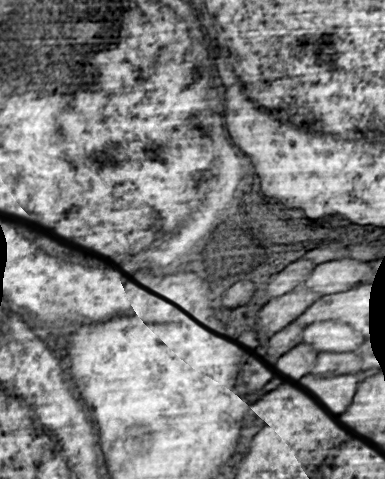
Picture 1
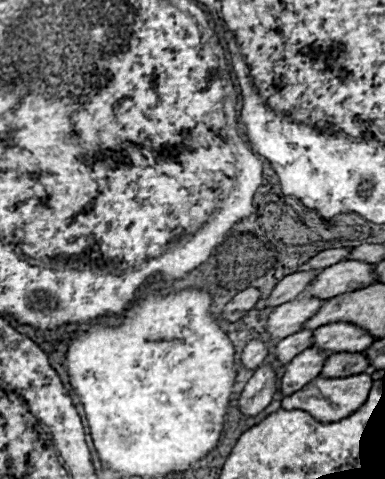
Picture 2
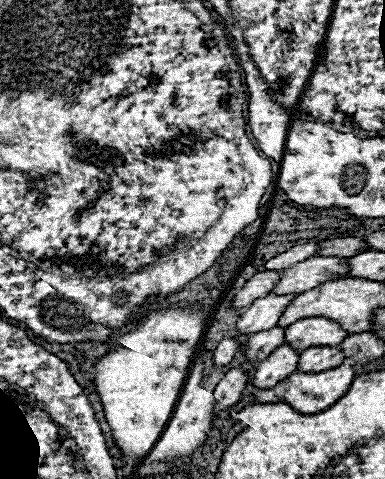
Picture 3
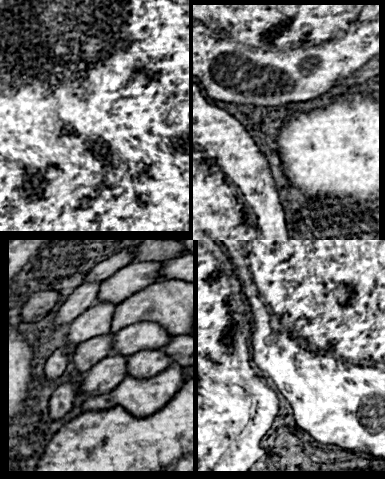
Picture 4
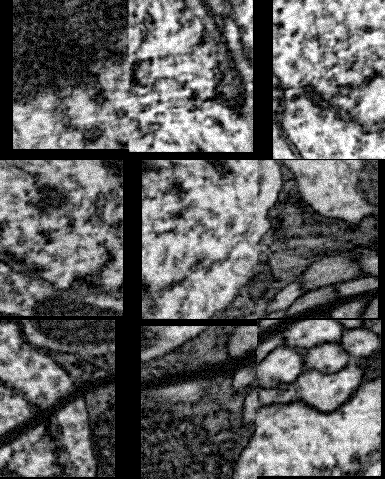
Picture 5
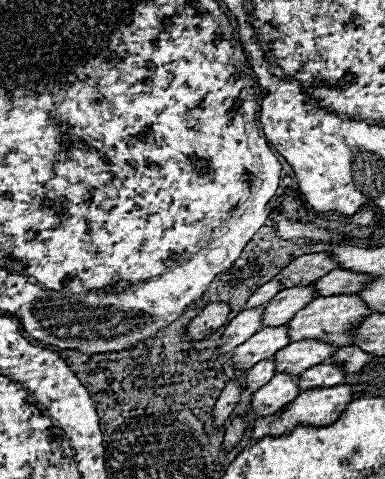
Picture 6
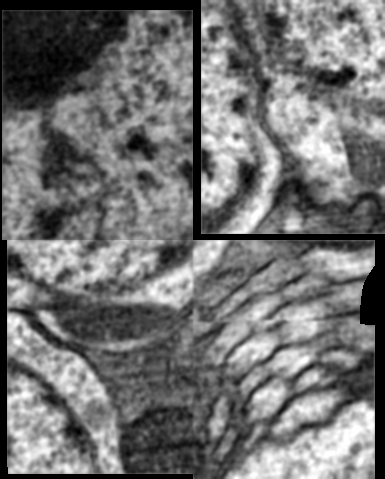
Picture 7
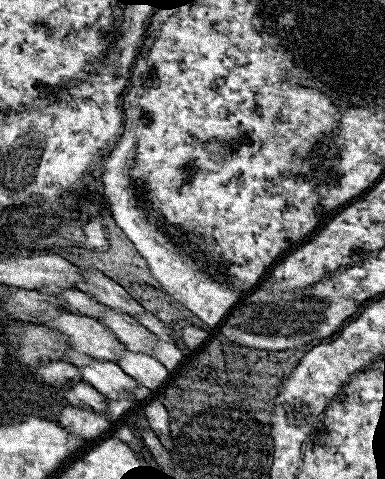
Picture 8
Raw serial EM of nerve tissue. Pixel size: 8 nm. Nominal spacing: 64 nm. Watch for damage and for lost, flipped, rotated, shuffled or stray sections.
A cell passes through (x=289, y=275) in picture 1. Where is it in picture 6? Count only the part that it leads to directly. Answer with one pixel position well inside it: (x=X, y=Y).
(x=249, y=323)

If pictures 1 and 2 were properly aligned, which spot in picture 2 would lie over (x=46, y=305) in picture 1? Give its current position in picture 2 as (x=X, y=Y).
(x=31, y=305)

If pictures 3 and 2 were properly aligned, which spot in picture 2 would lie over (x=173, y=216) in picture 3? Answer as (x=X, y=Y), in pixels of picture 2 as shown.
(x=173, y=218)

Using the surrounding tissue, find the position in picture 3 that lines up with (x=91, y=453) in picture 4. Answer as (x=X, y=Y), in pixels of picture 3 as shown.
(x=270, y=461)

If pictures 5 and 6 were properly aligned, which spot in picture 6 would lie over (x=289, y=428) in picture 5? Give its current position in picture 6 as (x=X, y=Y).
(x=289, y=445)

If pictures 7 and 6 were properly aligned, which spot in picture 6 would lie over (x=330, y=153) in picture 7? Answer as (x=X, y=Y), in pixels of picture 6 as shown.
(x=332, y=159)

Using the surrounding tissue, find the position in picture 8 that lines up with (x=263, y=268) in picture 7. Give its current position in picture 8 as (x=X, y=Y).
(x=110, y=279)

